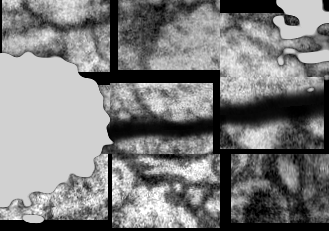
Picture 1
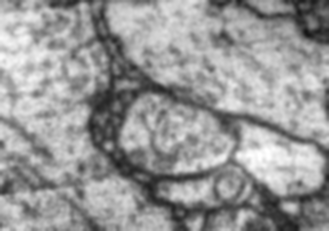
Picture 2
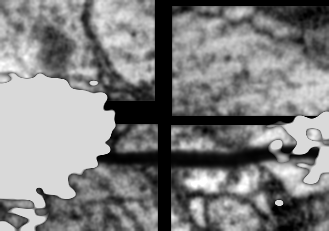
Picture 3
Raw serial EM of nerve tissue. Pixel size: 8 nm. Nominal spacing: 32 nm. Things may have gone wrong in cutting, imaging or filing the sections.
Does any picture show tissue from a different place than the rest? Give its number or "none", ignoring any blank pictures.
none

